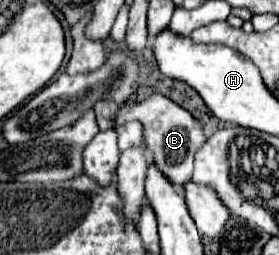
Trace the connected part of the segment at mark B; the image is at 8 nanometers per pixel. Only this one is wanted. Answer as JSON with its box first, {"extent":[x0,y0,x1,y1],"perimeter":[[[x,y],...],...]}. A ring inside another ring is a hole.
{"extent":[117,94,207,184],"perimeter":[[[153,94],[145,98],[141,104],[135,102],[131,108],[121,108],[121,112],[117,114],[117,124],[129,122],[129,120],[139,120],[145,126],[145,142],[147,142],[147,148],[153,152],[153,160],[157,168],[173,184],[187,182],[193,172],[195,152],[199,150],[199,144],[207,140],[203,132],[203,124],[197,118],[193,118],[191,112],[187,112],[185,108],[181,108],[179,104],[175,104],[163,94]]]}

